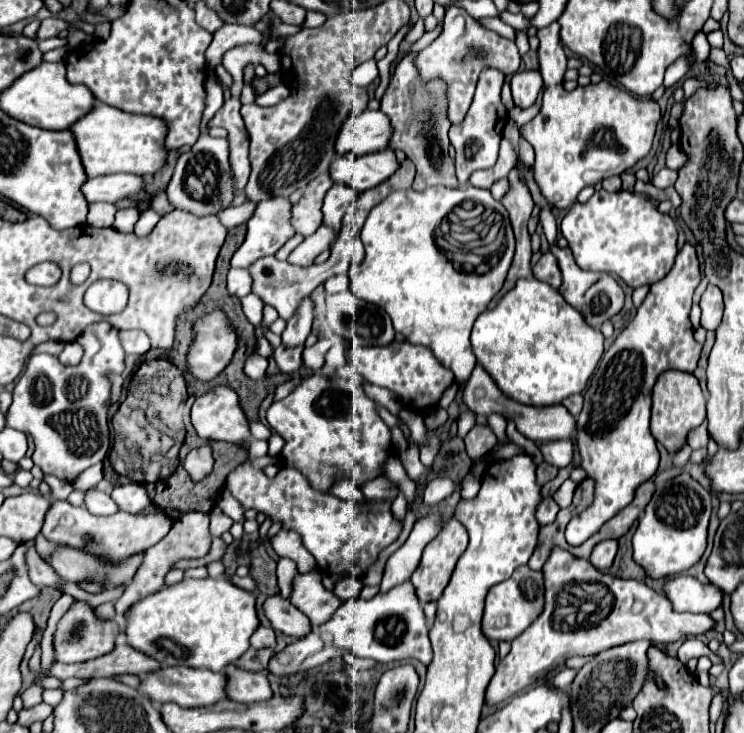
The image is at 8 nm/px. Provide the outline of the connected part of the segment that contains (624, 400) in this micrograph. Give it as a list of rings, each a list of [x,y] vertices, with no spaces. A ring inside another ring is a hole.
[[[687,243],[677,253],[673,271],[651,285],[633,321],[603,353],[587,389],[583,391],[585,405],[577,417],[577,449],[581,453],[581,467],[587,471],[587,477],[597,481],[597,487],[593,505],[573,517],[567,525],[565,537],[571,545],[581,545],[587,537],[599,531],[605,521],[631,503],[635,487],[651,479],[657,471],[659,451],[649,431],[651,389],[657,377],[667,369],[685,373],[693,373],[697,369],[703,343],[697,343],[693,337],[689,311],[693,291],[699,281],[699,259],[695,247]]]

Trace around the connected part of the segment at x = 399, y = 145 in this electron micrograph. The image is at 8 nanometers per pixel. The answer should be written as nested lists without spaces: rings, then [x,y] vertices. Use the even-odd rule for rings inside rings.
[[[409,53],[395,65],[389,87],[385,89],[385,95],[381,99],[381,111],[389,115],[395,131],[391,139],[391,147],[405,151],[407,157],[417,165],[417,179],[413,185],[415,191],[423,191],[433,185],[457,187],[455,165],[449,157],[447,131],[451,123],[447,119],[445,81],[443,79],[421,81],[417,75],[415,57],[417,53]]]

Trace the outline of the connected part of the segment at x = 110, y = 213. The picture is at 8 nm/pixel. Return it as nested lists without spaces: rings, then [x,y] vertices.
[[[93,203],[89,209],[89,217],[87,223],[93,227],[111,227],[113,225],[113,217],[115,217],[117,207],[109,205],[109,203]]]

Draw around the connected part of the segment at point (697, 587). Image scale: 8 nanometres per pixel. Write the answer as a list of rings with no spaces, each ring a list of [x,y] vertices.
[[[679,575],[667,581],[665,595],[673,603],[675,611],[689,613],[711,613],[723,607],[725,593],[715,585],[703,585],[695,577]]]

